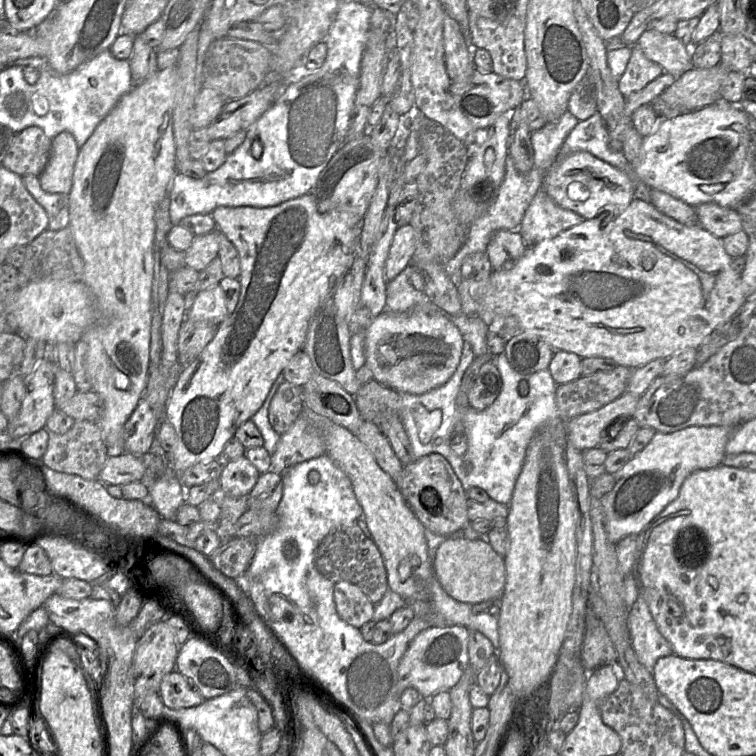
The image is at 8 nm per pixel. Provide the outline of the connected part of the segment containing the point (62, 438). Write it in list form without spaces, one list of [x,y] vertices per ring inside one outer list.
[[[87,420],[75,421],[64,434],[48,432],[47,449],[41,460],[50,469],[78,475],[86,480],[98,480],[108,457],[108,449],[103,441],[98,423]]]

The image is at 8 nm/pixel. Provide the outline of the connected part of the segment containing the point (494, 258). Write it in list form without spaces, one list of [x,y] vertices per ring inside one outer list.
[[[500,230],[492,236],[486,252],[493,270],[504,270],[513,267],[527,247],[518,230]]]

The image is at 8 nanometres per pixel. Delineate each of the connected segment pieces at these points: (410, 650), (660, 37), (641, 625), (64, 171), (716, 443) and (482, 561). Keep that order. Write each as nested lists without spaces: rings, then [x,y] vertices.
[[[452,625],[452,626],[447,626],[447,627],[429,627],[425,630],[421,631],[411,641],[411,643],[409,644],[406,652],[402,656],[402,658],[399,662],[399,665],[398,665],[398,669],[397,669],[397,674],[398,674],[397,694],[399,694],[399,698],[400,698],[400,695],[402,694],[402,692],[406,688],[409,688],[409,687],[412,687],[412,688],[415,688],[416,690],[418,690],[423,697],[431,697],[432,695],[434,695],[435,693],[440,692],[440,691],[449,691],[459,681],[459,679],[462,677],[462,675],[468,669],[468,660],[469,660],[468,659],[468,640],[469,640],[469,635],[470,635],[470,630],[463,625]]]
[[[647,28],[636,45],[651,61],[658,63],[664,72],[679,77],[692,67],[692,54],[696,44],[683,44],[674,34]]]
[[[641,595],[628,610],[628,625],[636,657],[648,670],[653,670],[659,658],[673,654],[671,644],[659,632]]]
[[[63,131],[52,139],[50,158],[39,176],[44,191],[70,194],[79,151],[74,136],[68,131]]]
[[[689,426],[673,433],[657,432],[643,450],[612,474],[615,485],[601,498],[610,540],[617,543],[627,535],[640,534],[655,516],[675,500],[690,474],[720,465],[734,428]]]
[[[446,537],[435,551],[432,568],[444,591],[457,601],[473,605],[499,600],[503,594],[506,582],[504,558],[488,541]]]

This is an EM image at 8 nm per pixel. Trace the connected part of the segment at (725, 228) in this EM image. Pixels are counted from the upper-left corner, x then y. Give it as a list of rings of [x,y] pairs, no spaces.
[[[713,202],[703,203],[694,208],[699,225],[720,239],[743,229],[741,217],[736,209],[722,207]]]

